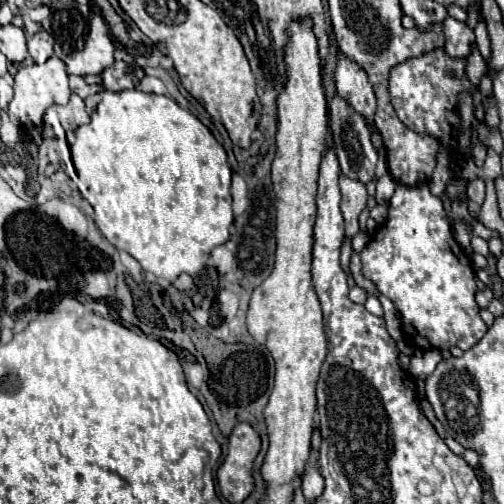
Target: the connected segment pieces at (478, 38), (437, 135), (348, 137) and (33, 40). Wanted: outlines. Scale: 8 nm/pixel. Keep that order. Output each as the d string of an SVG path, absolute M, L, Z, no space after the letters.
M483 18L479 20L479 24L475 26L475 42L477 42L477 48L483 56L485 62L491 60L491 42L489 42L489 36L487 36L487 26L483 22Z
M435 48L425 56L409 58L403 64L397 64L389 74L389 94L391 104L399 120L419 134L427 134L443 144L449 154L463 156L461 146L457 144L461 136L461 114L459 114L459 96L473 96L473 84L465 72L467 56L451 58L445 54L445 48Z
M335 96L329 102L329 118L331 118L333 142L335 142L335 150L337 150L337 156L339 156L343 176L353 178L353 180L357 180L361 184L369 184L371 180L375 180L377 150L371 144L371 136L369 136L369 128L365 124L365 120L339 96Z
M37 32L35 36L27 38L29 57L25 60L27 64L41 64L53 54L53 36L47 32Z

